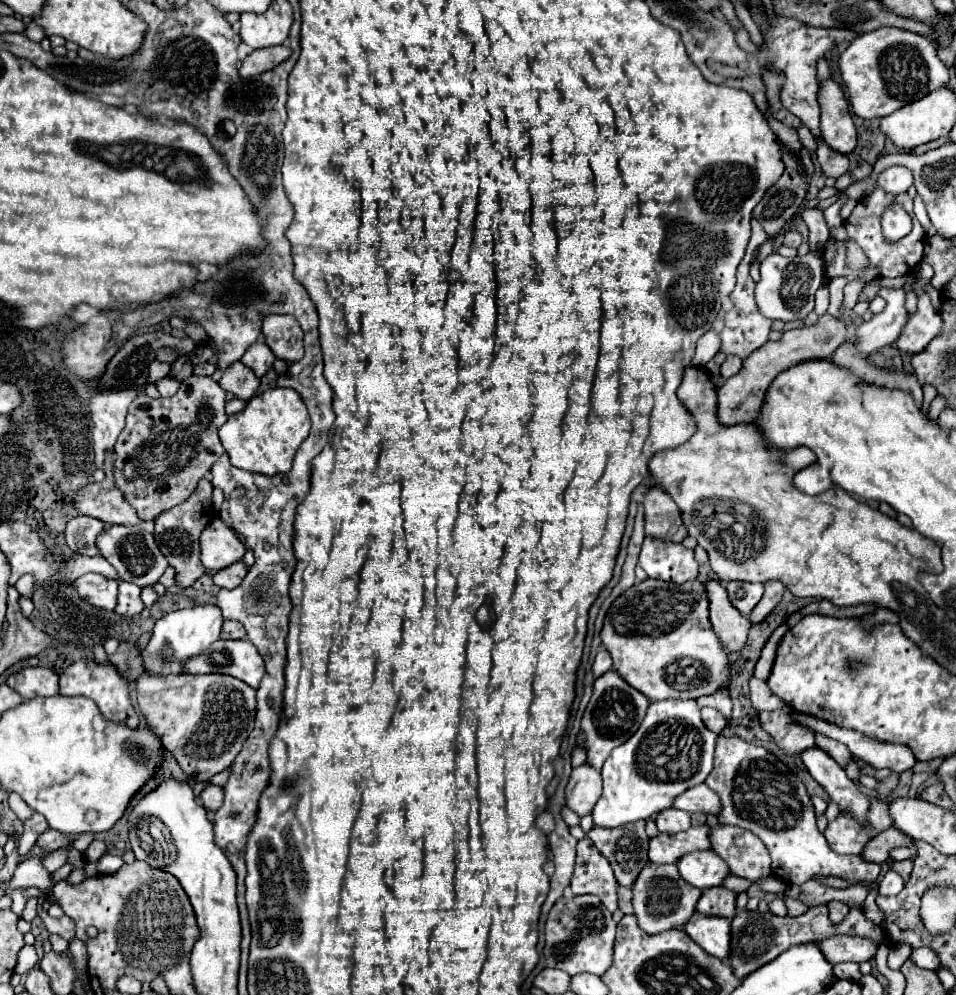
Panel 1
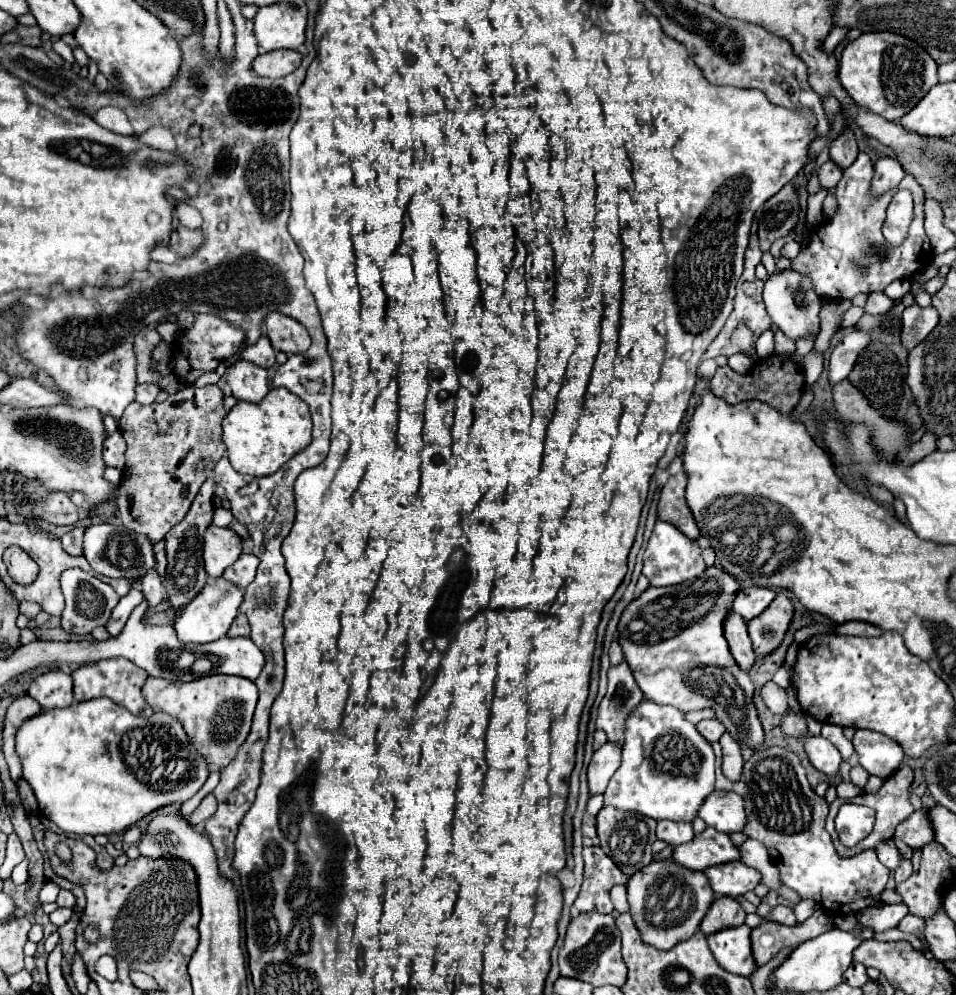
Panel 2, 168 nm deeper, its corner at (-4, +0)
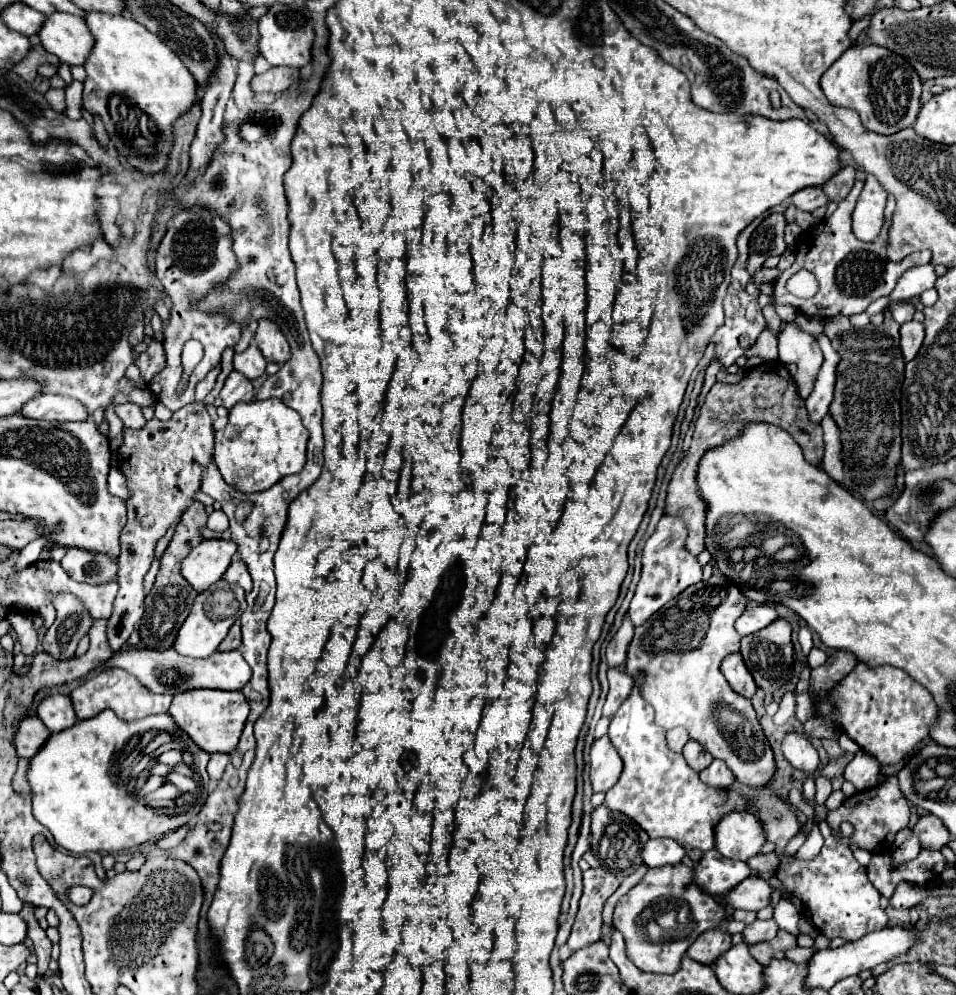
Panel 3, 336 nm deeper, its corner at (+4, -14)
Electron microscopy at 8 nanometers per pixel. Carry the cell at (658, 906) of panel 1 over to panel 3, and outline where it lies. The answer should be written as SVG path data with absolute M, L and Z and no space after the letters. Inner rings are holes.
M678 863L648 869L644 879L618 901L614 927L624 935L628 957L640 971L672 975L680 969L688 947L704 931L718 929L726 917L726 909L696 887L692 867Z

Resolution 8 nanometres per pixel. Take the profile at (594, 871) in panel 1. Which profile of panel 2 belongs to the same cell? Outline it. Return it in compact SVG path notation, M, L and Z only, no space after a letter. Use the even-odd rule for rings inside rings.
M592 845L584 847L584 883L582 889L574 901L576 911L600 911L600 913L612 913L614 905L610 901L610 889L612 885L626 883L628 877L612 863L606 853Z

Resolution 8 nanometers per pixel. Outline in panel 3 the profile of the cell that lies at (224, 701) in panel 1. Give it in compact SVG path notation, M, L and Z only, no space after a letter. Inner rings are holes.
M190 689L176 693L168 713L174 717L178 727L190 735L190 739L208 753L230 753L244 729L248 717L248 701L240 691L220 689Z

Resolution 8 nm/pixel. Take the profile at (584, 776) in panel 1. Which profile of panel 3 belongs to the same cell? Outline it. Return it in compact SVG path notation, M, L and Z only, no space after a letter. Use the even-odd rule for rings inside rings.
M606 735L594 741L590 749L590 761L590 779L594 793L608 791L610 787L614 787L622 771L622 759Z

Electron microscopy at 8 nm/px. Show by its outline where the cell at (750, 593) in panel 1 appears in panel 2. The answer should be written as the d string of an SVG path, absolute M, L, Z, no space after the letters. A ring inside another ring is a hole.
M746 587L740 589L732 601L732 609L740 613L744 619L758 617L776 597L776 591L770 587Z

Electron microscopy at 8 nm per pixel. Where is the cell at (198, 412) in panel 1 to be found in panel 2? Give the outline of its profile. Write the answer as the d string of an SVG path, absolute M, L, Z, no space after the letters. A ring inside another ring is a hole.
M188 385L186 389L170 395L162 403L152 403L144 407L134 401L126 407L122 419L118 421L118 427L128 445L126 469L122 475L118 497L118 517L128 529L146 535L152 543L158 543L176 523L184 519L200 485L226 453L226 445L222 441L222 421L226 413L228 411L224 409L224 395L218 385L206 385L200 389Z

